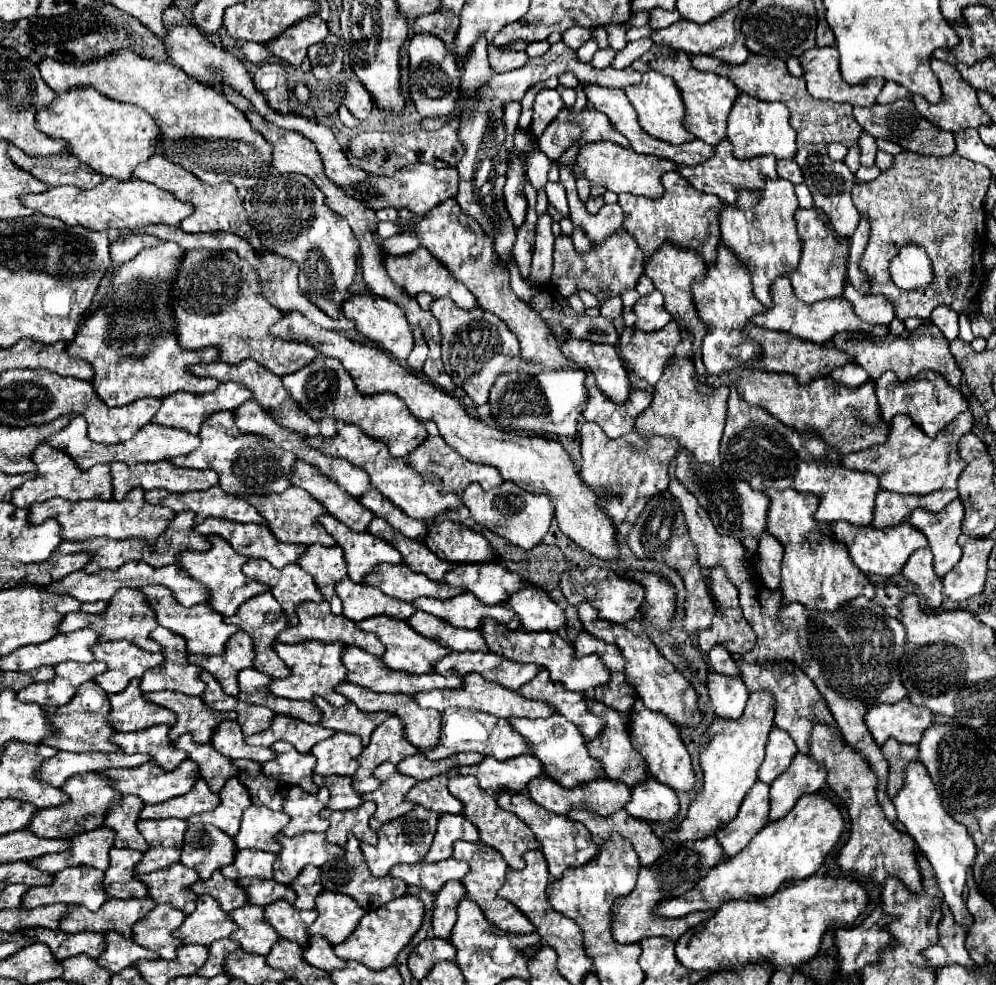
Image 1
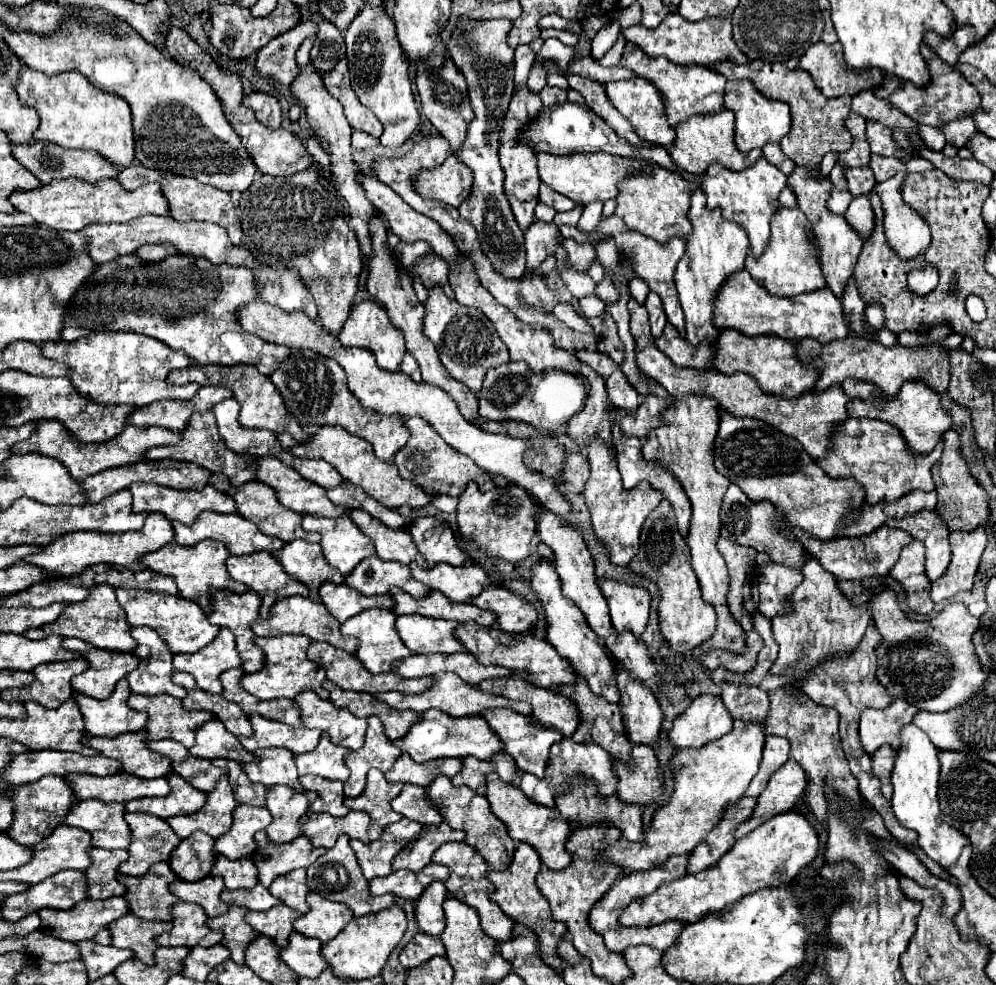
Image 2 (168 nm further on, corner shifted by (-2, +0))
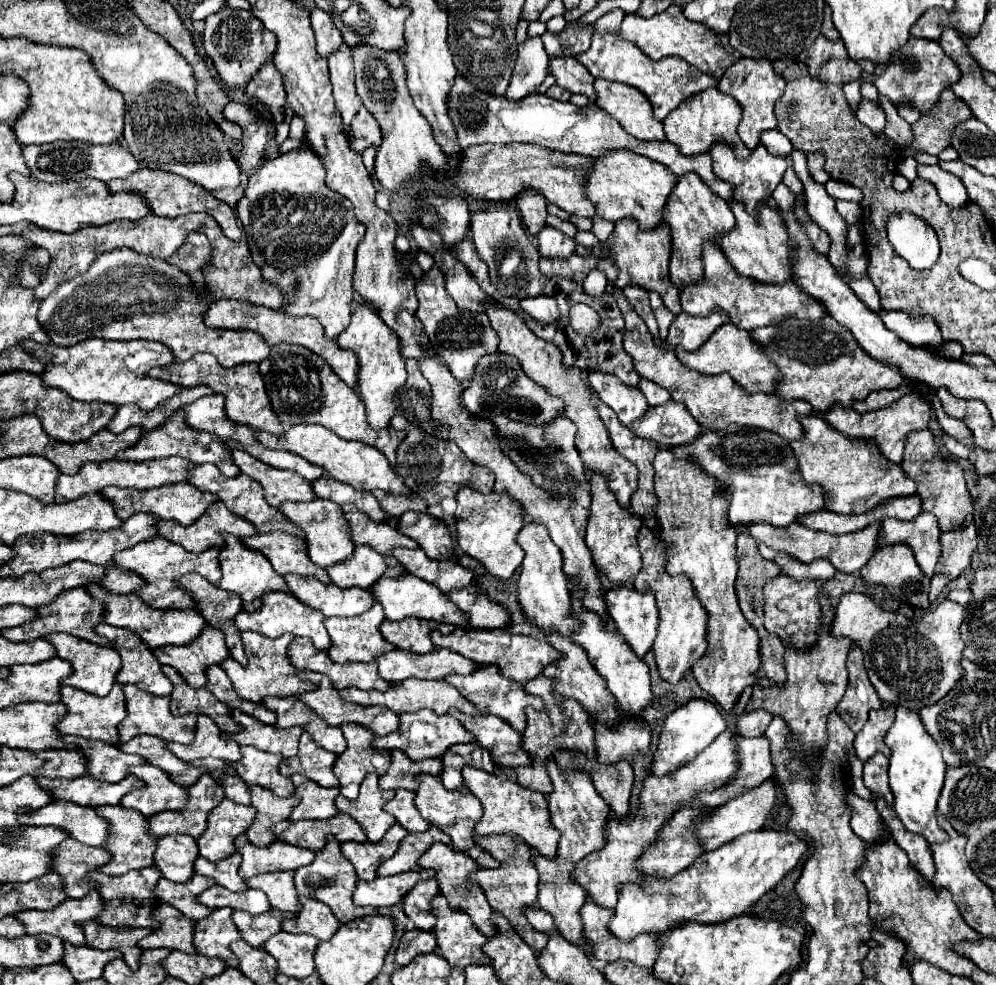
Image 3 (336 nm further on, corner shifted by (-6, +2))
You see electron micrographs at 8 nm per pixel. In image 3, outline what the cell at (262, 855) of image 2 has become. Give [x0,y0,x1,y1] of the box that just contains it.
[236,834,316,880]

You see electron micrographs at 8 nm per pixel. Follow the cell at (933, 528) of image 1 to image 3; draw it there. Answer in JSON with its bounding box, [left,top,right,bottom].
[880,512,942,578]

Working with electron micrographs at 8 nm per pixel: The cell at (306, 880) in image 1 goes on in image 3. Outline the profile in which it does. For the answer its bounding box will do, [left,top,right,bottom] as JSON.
[248,872,300,914]

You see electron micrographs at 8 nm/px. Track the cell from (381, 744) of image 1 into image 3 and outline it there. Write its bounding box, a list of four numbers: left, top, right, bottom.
[334,724,382,800]

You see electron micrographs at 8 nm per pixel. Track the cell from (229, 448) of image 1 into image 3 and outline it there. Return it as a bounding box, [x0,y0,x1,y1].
[116,410,240,478]

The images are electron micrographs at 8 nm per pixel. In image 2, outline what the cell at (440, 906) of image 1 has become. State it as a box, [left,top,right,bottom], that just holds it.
[414,882,446,936]

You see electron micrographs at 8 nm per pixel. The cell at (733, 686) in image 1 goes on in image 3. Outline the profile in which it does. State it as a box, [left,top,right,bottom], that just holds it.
[650,698,726,776]

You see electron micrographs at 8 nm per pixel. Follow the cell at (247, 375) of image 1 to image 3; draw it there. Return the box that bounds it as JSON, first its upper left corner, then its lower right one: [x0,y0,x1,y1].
[148,354,284,434]

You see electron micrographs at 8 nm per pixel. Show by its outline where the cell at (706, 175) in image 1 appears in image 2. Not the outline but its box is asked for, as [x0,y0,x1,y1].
[668,108,762,176]

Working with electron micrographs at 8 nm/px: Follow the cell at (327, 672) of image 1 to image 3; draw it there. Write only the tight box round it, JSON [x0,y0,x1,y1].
[220,632,316,702]

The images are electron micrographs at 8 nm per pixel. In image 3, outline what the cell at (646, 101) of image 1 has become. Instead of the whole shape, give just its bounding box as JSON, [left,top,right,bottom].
[596,80,666,140]

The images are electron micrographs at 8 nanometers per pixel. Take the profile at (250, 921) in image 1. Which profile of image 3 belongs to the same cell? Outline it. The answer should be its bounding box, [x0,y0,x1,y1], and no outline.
[194,908,240,968]

